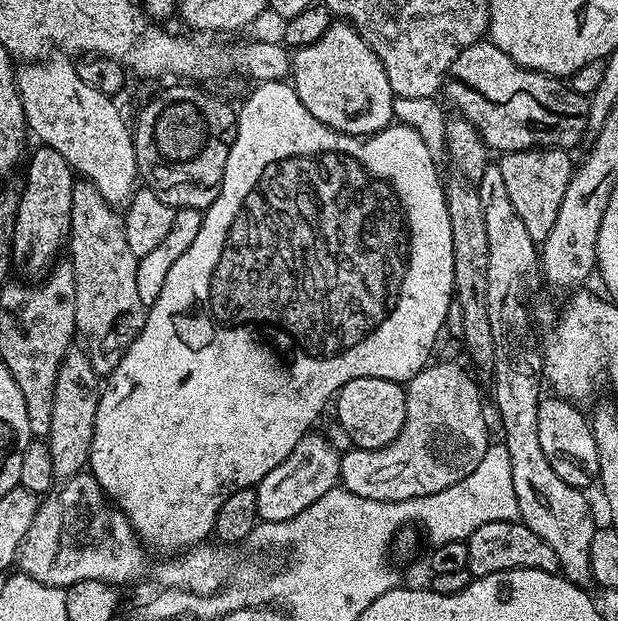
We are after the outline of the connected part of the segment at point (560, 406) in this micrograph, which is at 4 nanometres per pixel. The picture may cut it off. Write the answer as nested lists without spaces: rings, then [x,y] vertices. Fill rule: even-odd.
[[[558,396],[550,397],[540,397],[539,407],[537,408],[537,440],[541,440],[541,452],[545,452],[545,460],[549,460],[549,464],[553,464],[553,472],[557,472],[557,476],[561,476],[561,480],[565,480],[565,484],[587,488],[587,485],[593,482],[593,479],[599,473],[597,444],[593,440],[588,415],[586,413],[583,415],[579,408],[572,405],[568,399]]]

